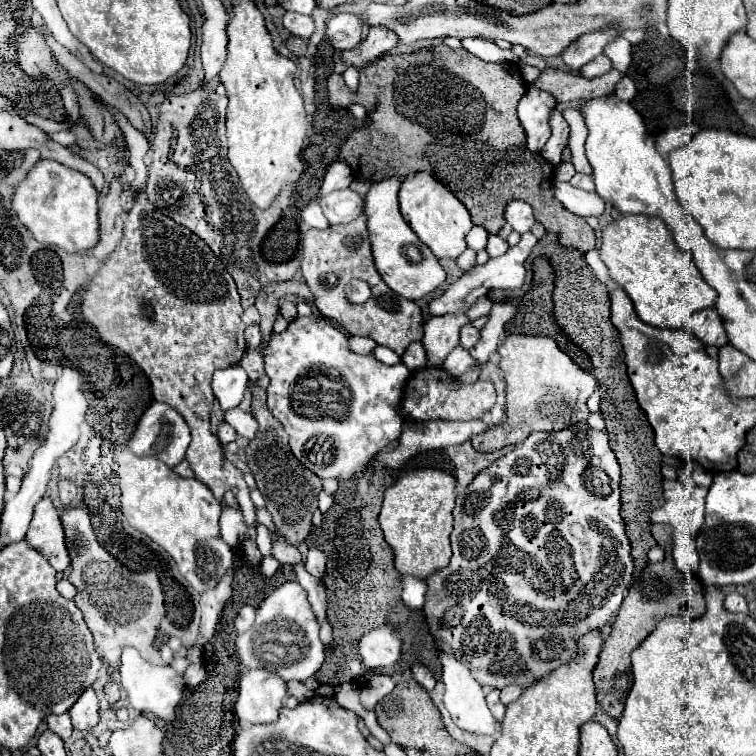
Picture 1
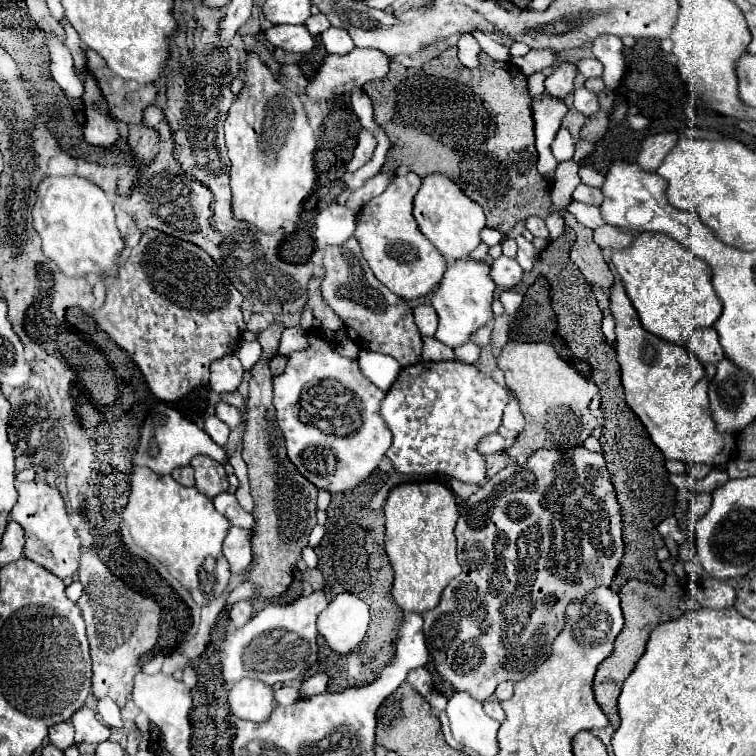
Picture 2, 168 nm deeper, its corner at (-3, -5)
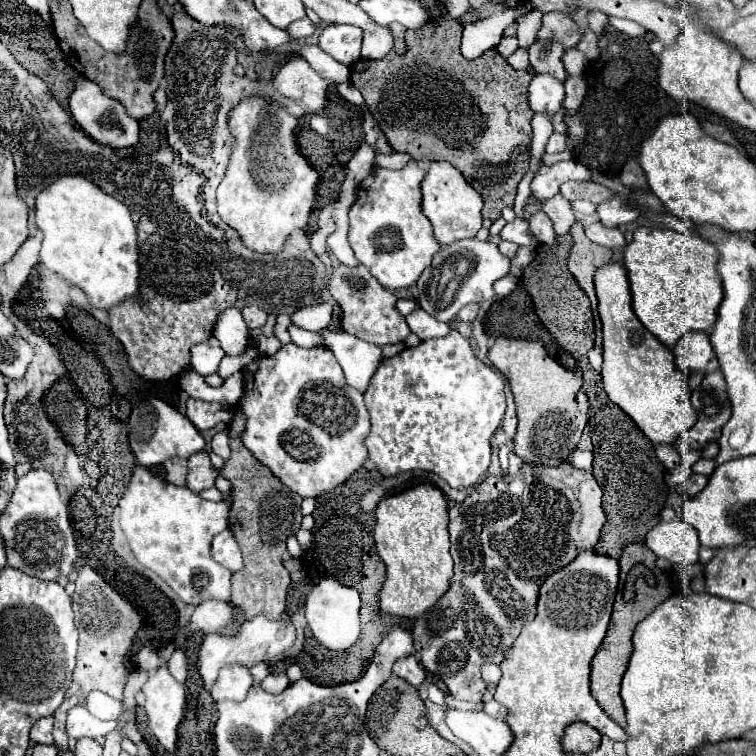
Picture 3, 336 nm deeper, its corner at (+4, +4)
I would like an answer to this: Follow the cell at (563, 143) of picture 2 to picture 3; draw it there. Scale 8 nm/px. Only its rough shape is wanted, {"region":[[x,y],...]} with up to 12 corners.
{"region":[[552,133],[546,153],[560,153],[566,149],[566,135]]}

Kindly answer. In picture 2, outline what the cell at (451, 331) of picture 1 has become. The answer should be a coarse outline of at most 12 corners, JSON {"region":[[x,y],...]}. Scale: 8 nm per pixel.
{"region":[[449,264],[433,308],[449,348],[491,320],[489,266]]}

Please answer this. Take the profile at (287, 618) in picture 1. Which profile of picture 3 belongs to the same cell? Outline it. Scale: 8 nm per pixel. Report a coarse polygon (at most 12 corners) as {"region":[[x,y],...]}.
{"region":[[288,615],[244,621],[236,635],[206,635],[198,675],[210,689],[218,671],[276,663],[294,645]]}

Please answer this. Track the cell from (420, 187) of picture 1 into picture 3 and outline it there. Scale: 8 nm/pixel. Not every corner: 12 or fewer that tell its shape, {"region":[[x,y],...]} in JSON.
{"region":[[448,161],[422,181],[440,245],[476,237],[482,195]]}

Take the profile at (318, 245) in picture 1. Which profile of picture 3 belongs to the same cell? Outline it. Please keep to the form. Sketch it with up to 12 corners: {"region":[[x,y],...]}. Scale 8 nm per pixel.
{"region":[[338,265],[342,329],[378,347],[410,335],[366,267]]}

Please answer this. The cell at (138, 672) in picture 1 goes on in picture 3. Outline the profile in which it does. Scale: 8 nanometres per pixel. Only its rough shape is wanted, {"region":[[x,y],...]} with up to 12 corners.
{"region":[[166,667],[142,691],[152,733],[176,751],[184,685]]}

